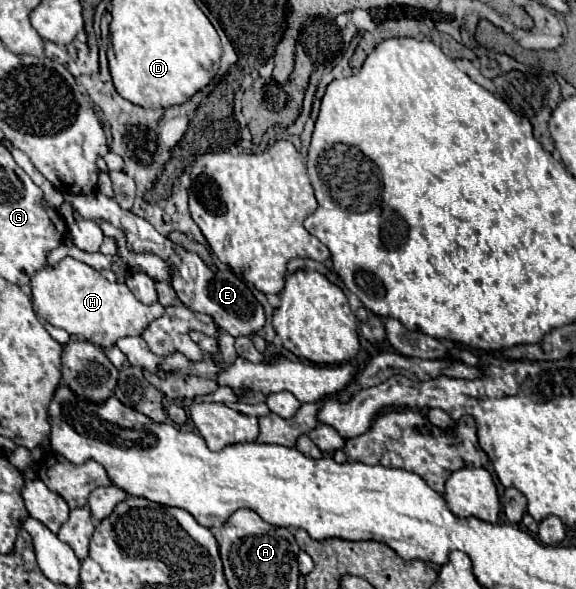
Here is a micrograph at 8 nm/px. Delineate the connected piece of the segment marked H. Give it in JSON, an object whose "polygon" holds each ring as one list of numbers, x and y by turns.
{"polygon":[[70,256,34,274,30,286,32,302,40,318,102,348,112,348,116,340,124,336,140,336,142,330,162,314,158,302,142,304,124,282,108,282,98,270]]}

